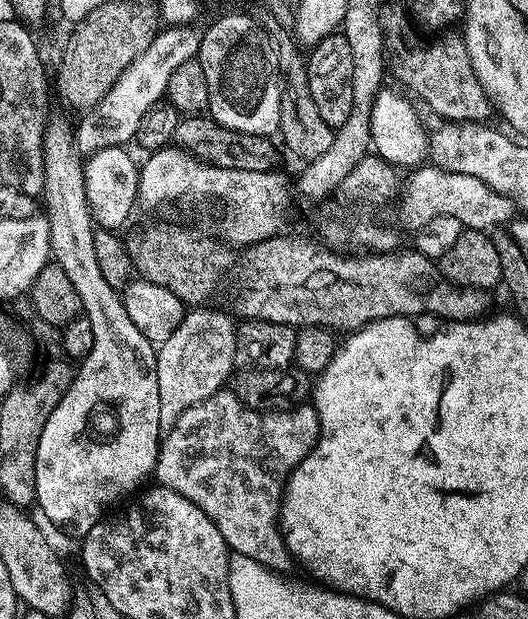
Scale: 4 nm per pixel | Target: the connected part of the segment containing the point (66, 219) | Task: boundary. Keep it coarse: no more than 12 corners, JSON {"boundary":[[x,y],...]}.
{"boundary":[[47,123],[53,263],[92,350],[44,422],[34,499],[85,536],[164,421],[155,345],[108,286],[69,127]]}

